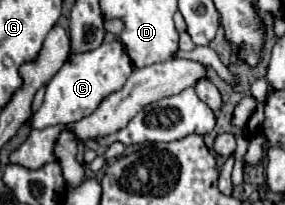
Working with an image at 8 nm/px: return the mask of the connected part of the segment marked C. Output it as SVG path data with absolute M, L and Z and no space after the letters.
M107 42L93 52L69 56L65 66L49 80L45 100L41 108L33 114L31 126L41 130L55 124L71 124L89 116L99 106L99 102L109 96L109 92L115 92L125 84L131 70L133 62L121 42Z

